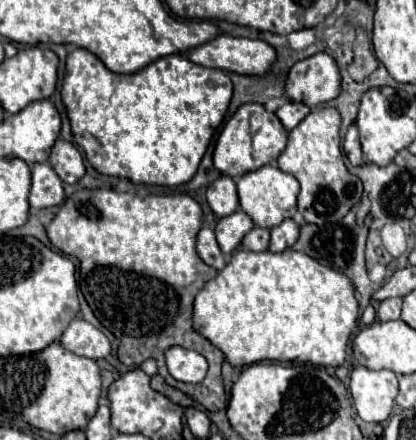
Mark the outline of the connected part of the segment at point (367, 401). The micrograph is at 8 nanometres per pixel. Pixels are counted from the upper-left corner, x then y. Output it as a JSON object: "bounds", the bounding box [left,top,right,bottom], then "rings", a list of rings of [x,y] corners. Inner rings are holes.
{"bounds":[351,366,399,422],"rings":[[[357,366],[351,370],[351,396],[357,414],[365,422],[385,422],[399,392],[397,376],[391,370],[369,370]]]}

